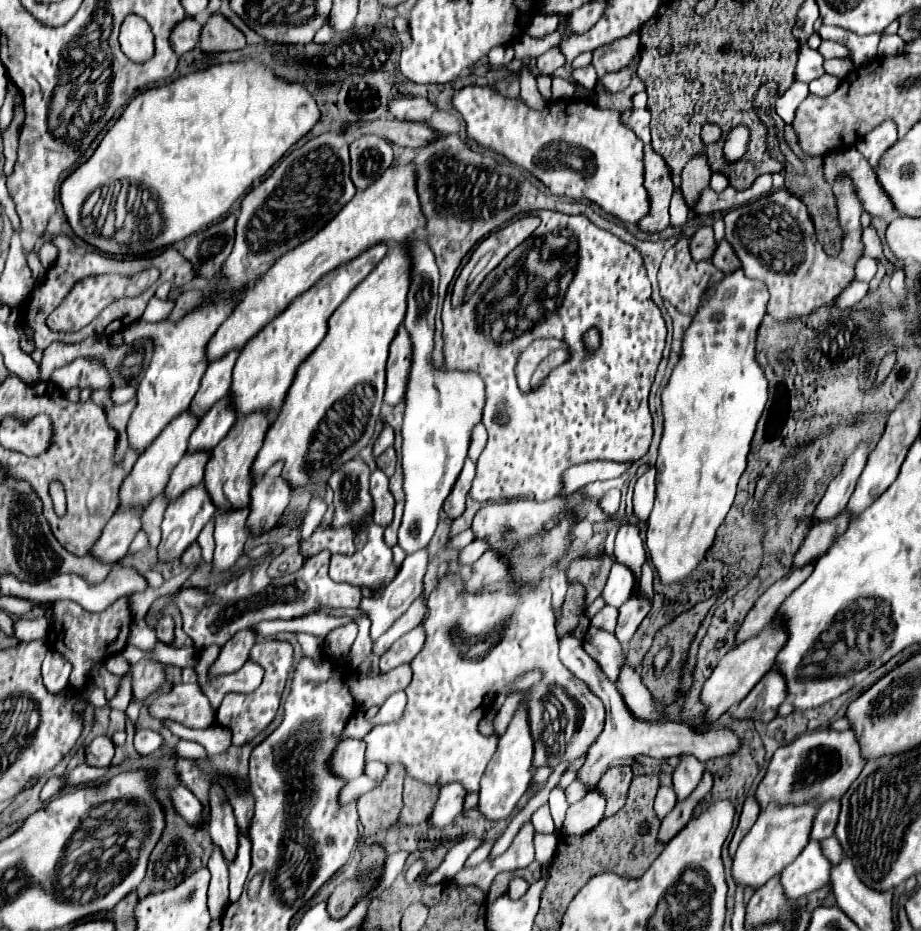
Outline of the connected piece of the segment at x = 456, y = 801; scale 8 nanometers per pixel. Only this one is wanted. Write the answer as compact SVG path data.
M450 782L444 784L438 796L438 802L430 814L430 824L444 828L452 824L452 820L462 812L466 790L460 786L460 782Z

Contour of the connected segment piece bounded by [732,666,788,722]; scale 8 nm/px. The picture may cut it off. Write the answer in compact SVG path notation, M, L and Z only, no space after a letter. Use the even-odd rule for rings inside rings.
M774 666L740 702L740 706L732 710L732 716L738 720L756 718L760 722L770 722L776 716L778 706L786 700L786 694L788 692L786 692L784 674L780 674L780 670Z

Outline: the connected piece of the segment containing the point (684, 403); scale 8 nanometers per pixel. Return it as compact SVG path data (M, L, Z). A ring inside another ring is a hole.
M740 268L716 282L684 332L680 360L662 388L664 434L658 448L656 502L648 518L646 546L664 584L686 578L704 560L718 526L734 502L738 480L746 470L750 442L768 400L768 382L756 362L756 332L766 314L766 304L768 288L764 282L746 278Z

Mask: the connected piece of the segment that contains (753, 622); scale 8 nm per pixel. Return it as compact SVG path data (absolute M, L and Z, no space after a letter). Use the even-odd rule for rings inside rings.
M816 560L808 562L808 564L802 566L802 568L794 568L794 570L790 570L780 582L772 584L772 586L756 600L756 604L754 604L752 610L748 612L742 628L740 628L738 634L736 634L736 642L744 642L744 640L748 640L750 636L758 634L758 632L776 616L780 604L812 574L814 564L816 564Z

